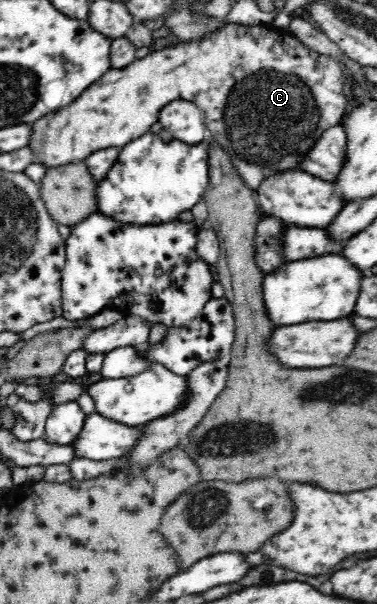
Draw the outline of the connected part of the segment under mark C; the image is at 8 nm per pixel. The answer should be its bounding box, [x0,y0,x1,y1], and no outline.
[31,23,347,192]

